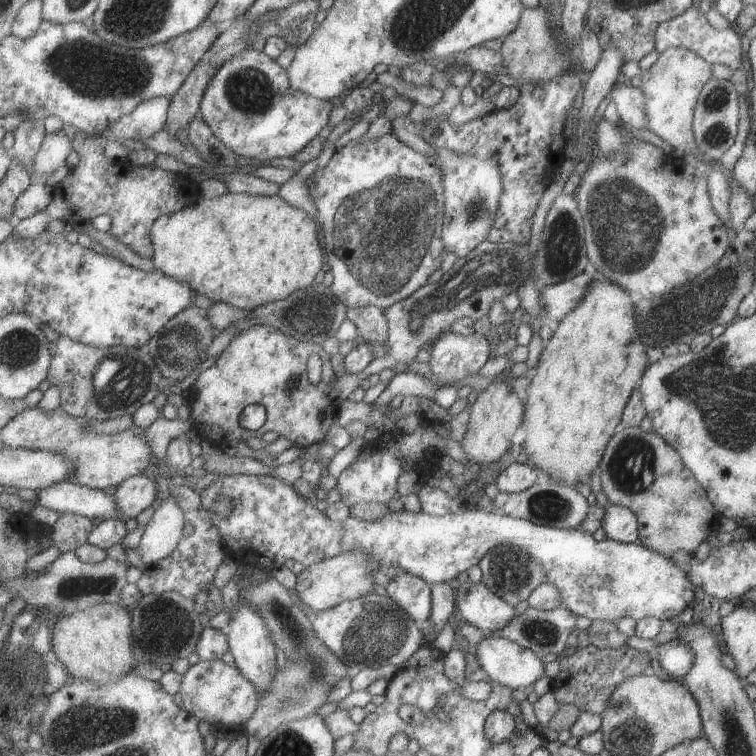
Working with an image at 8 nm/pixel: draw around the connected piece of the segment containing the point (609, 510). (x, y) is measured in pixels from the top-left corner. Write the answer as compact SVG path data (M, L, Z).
M607 504L604 508L601 528L607 538L618 543L637 542L636 516L628 508Z

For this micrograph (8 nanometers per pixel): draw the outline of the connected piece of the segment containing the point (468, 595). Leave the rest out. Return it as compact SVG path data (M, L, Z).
M467 581L459 586L456 599L466 622L487 633L502 631L517 616L515 606L496 595L483 582Z

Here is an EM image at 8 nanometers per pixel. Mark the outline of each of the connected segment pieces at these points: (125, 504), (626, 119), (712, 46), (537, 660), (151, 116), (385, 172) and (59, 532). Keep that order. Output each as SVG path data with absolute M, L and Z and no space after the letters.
M137 475L114 489L113 495L116 498L118 514L131 525L143 510L155 504L157 482L147 476Z
M615 84L608 92L610 102L615 105L618 118L625 125L637 130L646 128L646 106L644 94L639 87L631 87L630 84Z
M689 7L680 15L657 25L654 32L654 48L660 53L669 47L685 47L698 54L710 65L721 63L735 70L741 68L741 62L743 62L741 60L741 43L739 39L740 36L729 27L723 30L712 28L707 23L704 14L701 14L695 8Z
M487 635L476 650L477 660L489 676L513 690L523 690L545 676L541 656L505 637Z
M159 97L142 102L131 114L115 121L104 132L108 141L146 141L167 128L171 99Z
M393 131L375 140L368 140L365 136L349 141L343 148L339 148L322 168L317 169L310 177L307 177L309 194L319 209L319 223L324 233L326 252L328 253L328 266L334 276L331 285L336 297L345 303L348 308L361 308L367 305L377 305L381 310L388 309L397 301L411 297L423 285L429 282L429 276L437 270L441 270L443 264L443 248L446 248L441 240L441 226L443 226L443 214L446 214L446 198L444 190L444 178L442 177L441 164L433 157L421 154L407 146Z
M63 513L51 527L54 544L62 553L76 552L76 550L89 540L89 535L95 530L95 522L92 518Z

